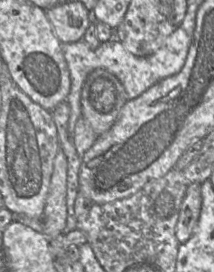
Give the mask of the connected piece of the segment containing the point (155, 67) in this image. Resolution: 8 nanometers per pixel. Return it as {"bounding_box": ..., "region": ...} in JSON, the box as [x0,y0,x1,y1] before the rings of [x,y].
{"bounding_box":[62,25,191,131],"region":[[[182,25],[175,27],[174,31],[167,37],[162,46],[149,56],[135,56],[123,47],[121,42],[108,41],[101,42],[96,49],[91,49],[83,40],[70,43],[62,43],[62,51],[67,62],[71,89],[68,95],[70,107],[69,131],[74,131],[75,123],[82,117],[81,112],[81,92],[87,75],[96,68],[103,68],[114,74],[123,85],[127,99],[134,99],[145,92],[152,85],[164,78],[178,73],[188,54],[191,39],[187,36]]]}

